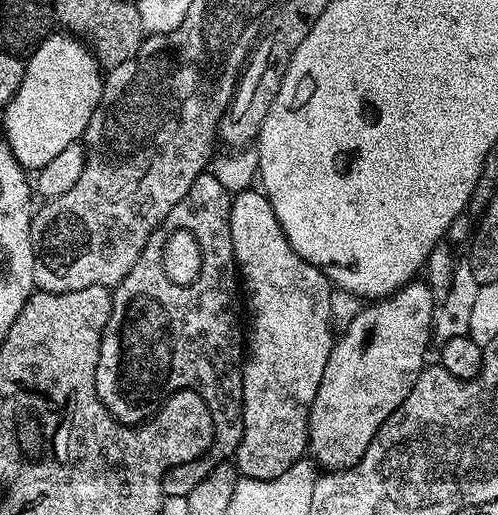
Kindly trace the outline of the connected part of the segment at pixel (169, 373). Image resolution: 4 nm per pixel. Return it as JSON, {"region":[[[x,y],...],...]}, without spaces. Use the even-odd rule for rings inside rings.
{"region":[[[212,173],[195,177],[187,197],[167,213],[160,227],[156,227],[143,249],[139,261],[131,265],[131,273],[112,288],[113,308],[105,326],[101,342],[101,356],[97,366],[97,392],[107,410],[121,423],[140,425],[156,415],[158,407],[176,391],[191,389],[207,401],[215,425],[213,443],[207,449],[209,468],[232,460],[243,437],[243,381],[241,369],[247,351],[247,335],[241,332],[239,299],[239,272],[231,241],[231,193],[219,185]],[[173,229],[187,229],[203,247],[206,254],[206,271],[198,281],[185,281],[173,277]]]}

